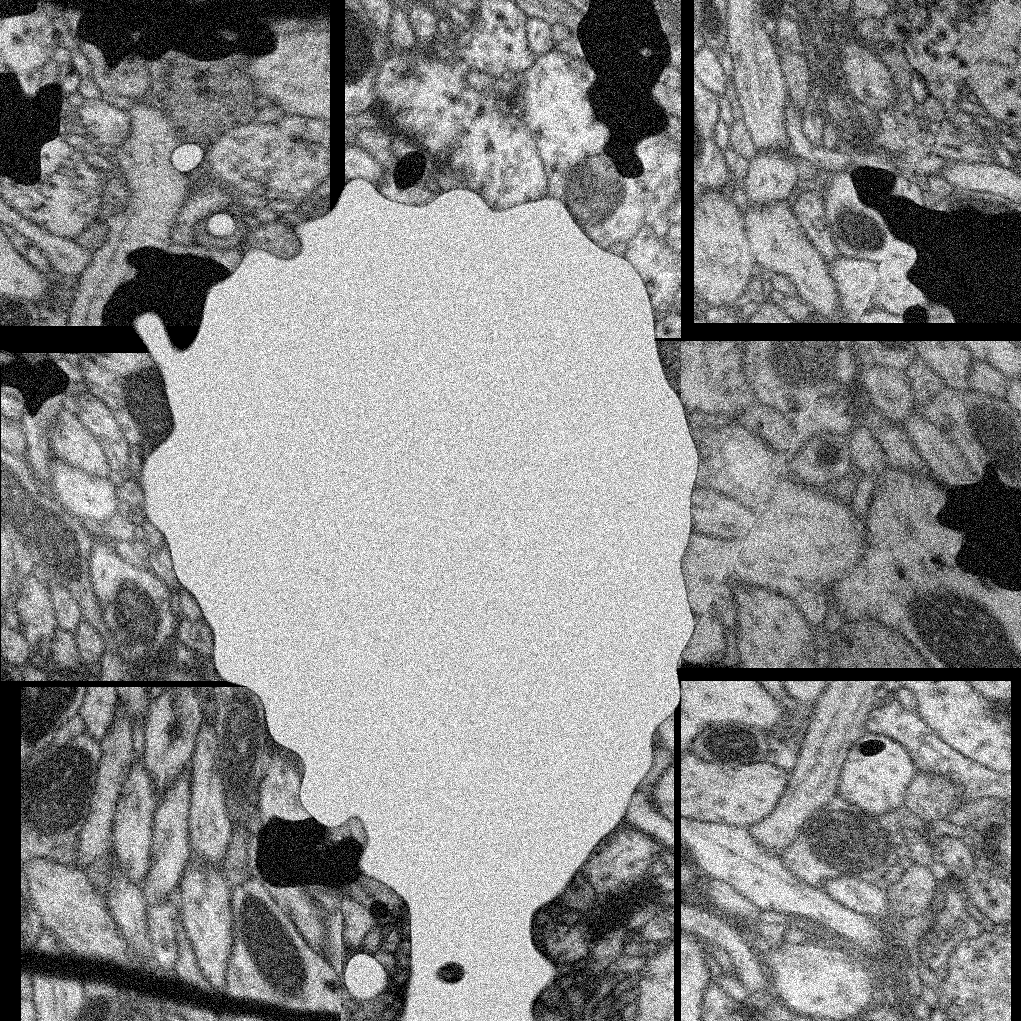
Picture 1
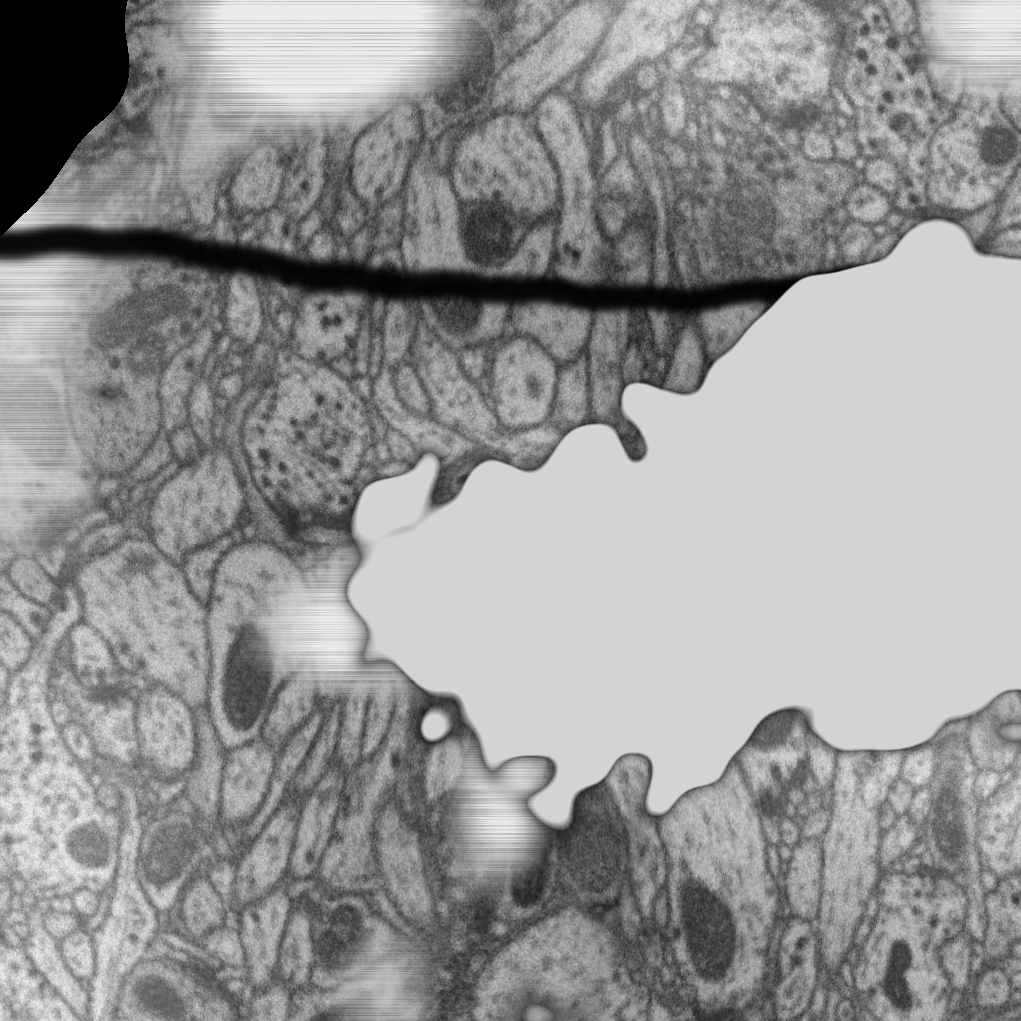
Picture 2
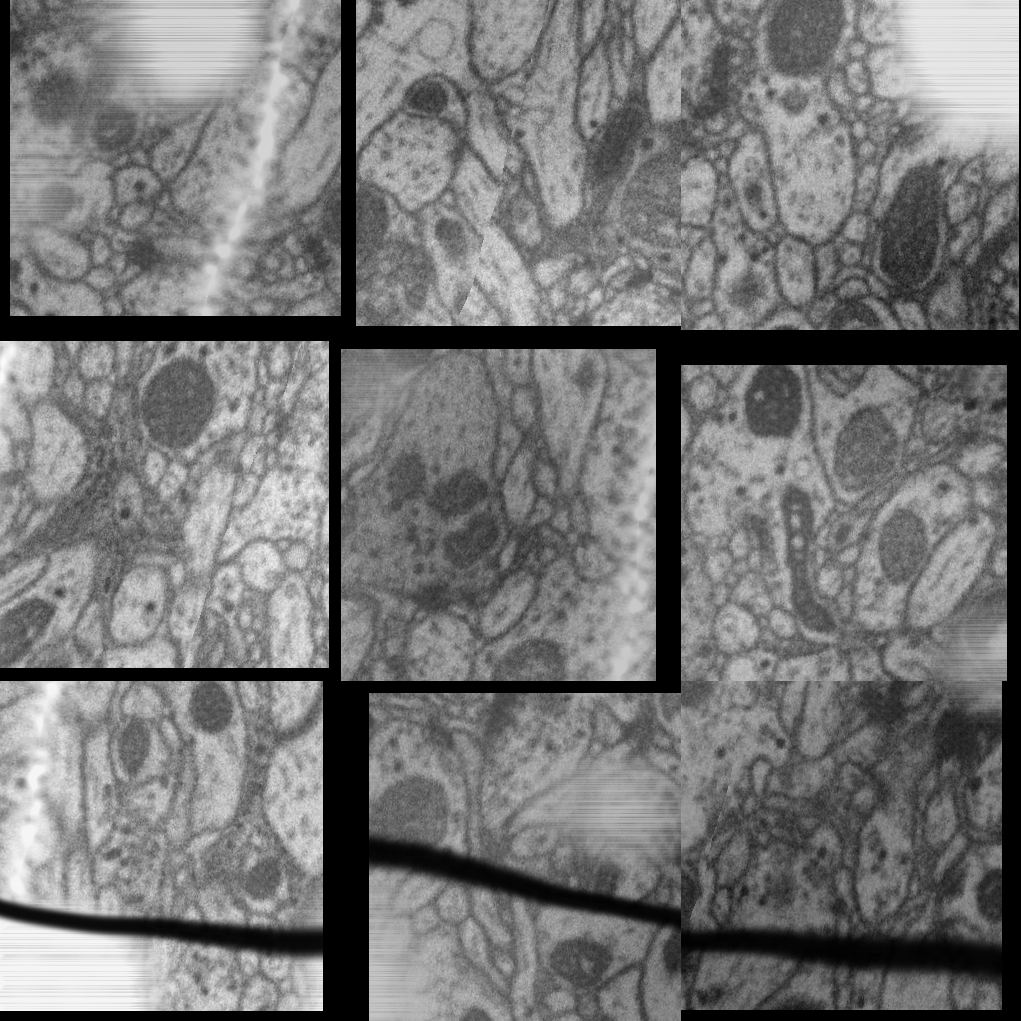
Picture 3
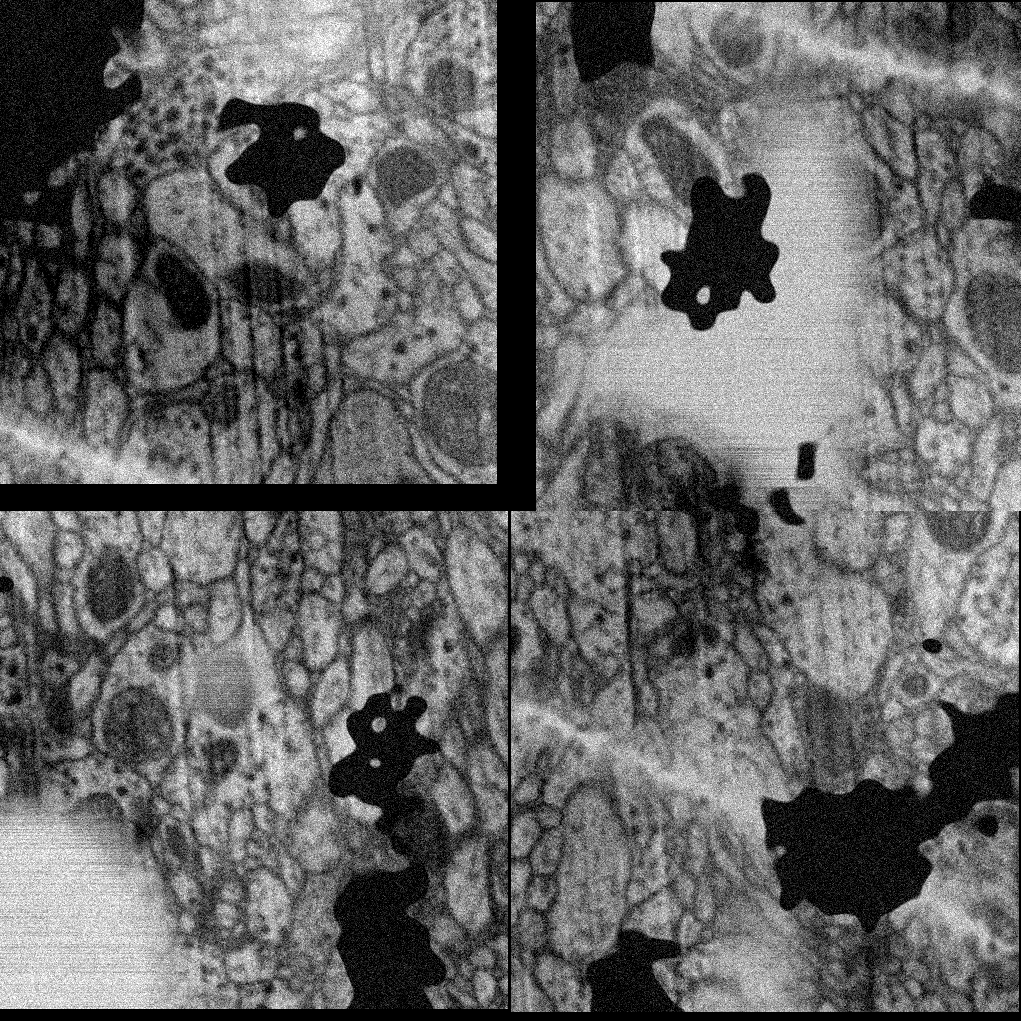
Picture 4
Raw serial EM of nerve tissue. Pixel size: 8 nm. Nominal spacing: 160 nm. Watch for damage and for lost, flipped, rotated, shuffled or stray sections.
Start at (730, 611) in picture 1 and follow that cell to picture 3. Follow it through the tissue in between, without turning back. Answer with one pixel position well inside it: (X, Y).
(617, 1002)

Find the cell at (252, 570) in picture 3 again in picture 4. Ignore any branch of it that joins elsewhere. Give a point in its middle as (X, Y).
(386, 574)

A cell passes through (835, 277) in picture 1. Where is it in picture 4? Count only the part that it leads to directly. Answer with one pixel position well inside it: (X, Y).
(578, 222)

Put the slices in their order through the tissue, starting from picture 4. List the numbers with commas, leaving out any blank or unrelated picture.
4, 3, 2, 1

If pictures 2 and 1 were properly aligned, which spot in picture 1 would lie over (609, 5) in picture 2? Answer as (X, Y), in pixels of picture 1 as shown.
(721, 936)

